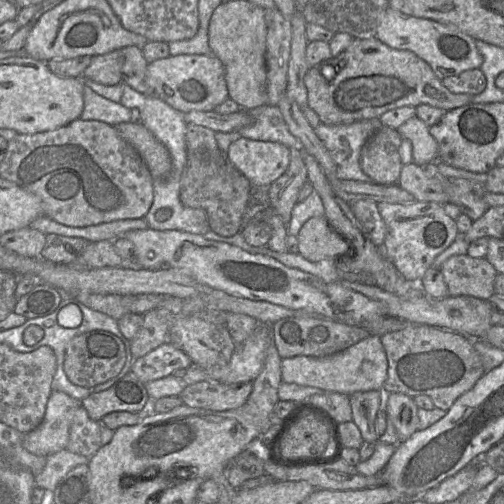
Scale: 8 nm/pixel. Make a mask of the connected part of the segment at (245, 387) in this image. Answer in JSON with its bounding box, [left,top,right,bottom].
[180,380,252,411]

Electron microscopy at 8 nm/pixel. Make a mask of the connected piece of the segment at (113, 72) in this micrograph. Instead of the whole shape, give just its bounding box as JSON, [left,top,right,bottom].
[83,49,123,85]

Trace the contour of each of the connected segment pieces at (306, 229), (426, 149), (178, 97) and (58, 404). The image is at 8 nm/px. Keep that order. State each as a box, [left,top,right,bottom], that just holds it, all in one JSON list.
[[296,215,349,262],[397,116,438,166],[146,54,229,113],[22,391,81,457]]

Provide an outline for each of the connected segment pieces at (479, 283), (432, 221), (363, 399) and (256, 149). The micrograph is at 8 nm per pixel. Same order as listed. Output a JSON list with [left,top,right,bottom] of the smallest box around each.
[[440,255,498,300],[377,202,460,282],[349,390,386,443],[226,137,289,187]]

